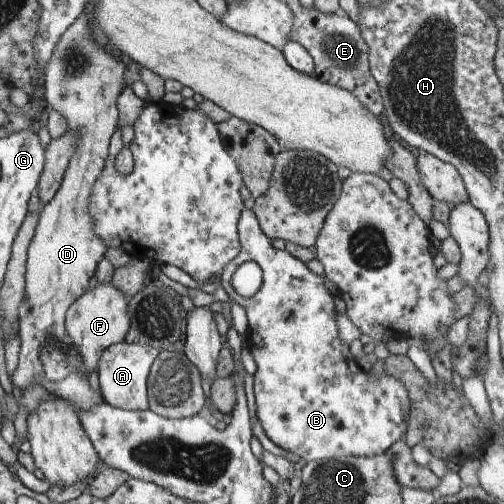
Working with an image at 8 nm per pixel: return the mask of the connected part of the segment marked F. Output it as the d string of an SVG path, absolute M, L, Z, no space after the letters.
M99 283L96 288L86 292L69 308L65 319L66 332L69 332L73 340L75 351L82 354L84 370L90 373L98 368L101 356L110 346L125 340L129 326L128 299L112 283Z

